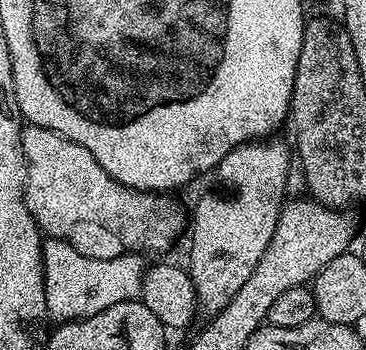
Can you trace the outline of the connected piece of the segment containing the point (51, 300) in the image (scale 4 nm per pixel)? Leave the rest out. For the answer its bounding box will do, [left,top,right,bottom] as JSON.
[42,238,143,322]

